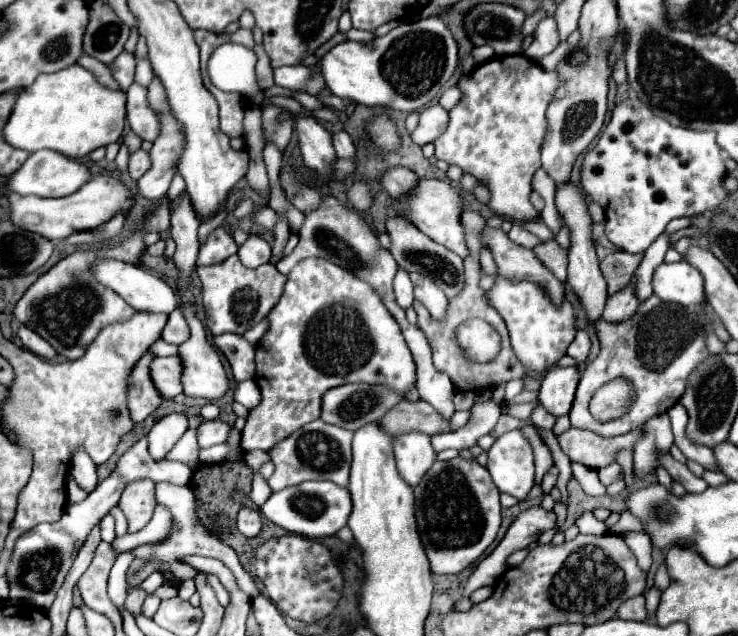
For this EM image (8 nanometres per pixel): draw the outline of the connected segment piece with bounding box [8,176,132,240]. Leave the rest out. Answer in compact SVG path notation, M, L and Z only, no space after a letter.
M96 176L88 180L80 190L64 198L38 198L38 196L18 196L10 194L10 220L12 224L36 232L48 240L62 240L74 232L94 230L100 224L108 222L116 212L128 212L132 206L128 198L130 190L116 178L110 176Z

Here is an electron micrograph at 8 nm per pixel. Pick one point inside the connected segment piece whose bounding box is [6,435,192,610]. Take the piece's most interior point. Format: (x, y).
(42, 557)

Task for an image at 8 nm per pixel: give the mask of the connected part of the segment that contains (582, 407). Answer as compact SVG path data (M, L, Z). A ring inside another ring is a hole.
M656 296L642 302L632 318L620 324L608 324L604 318L600 318L594 328L600 340L600 352L582 372L576 400L568 416L574 428L592 430L600 436L620 436L644 426L644 422L648 422L652 416L666 414L668 408L672 408L684 394L690 372L694 372L694 368L704 364L706 356L710 356L706 348L706 330L698 312L680 304L662 302ZM618 376L634 382L636 400L622 418L604 424L596 422L588 412L588 402L602 384Z

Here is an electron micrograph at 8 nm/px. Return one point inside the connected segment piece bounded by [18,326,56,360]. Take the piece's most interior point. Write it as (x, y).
(31, 340)

